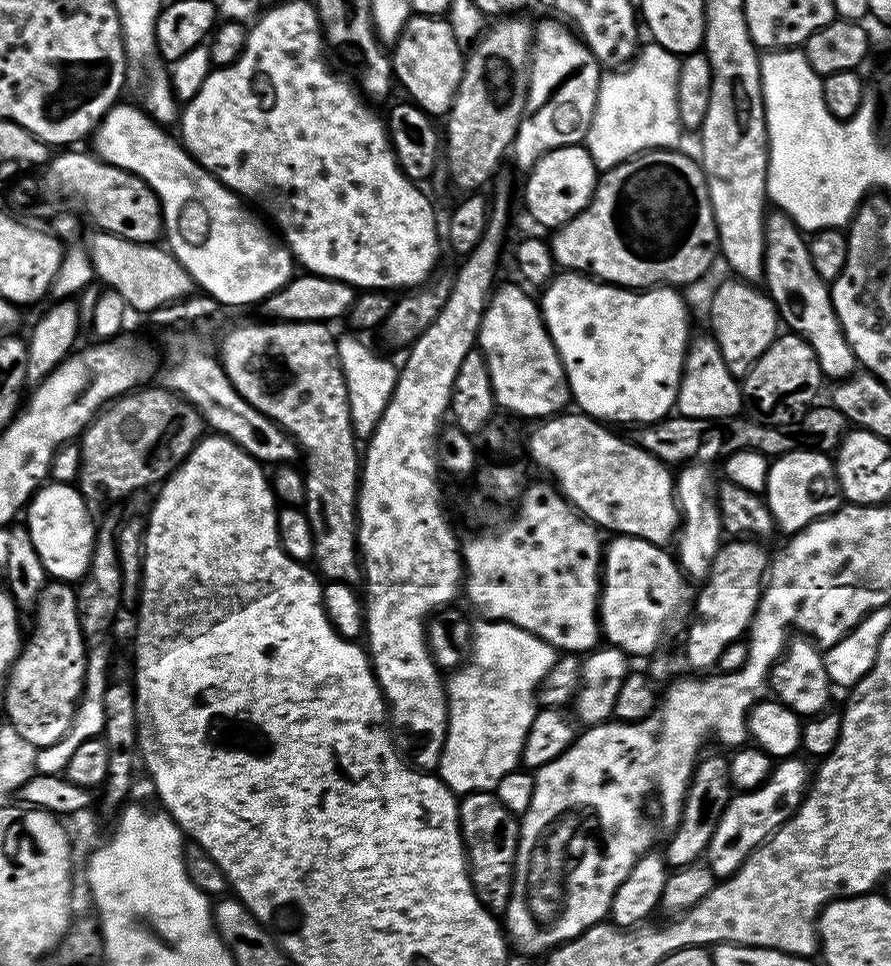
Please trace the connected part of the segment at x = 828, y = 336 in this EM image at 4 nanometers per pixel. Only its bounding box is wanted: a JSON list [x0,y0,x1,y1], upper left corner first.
[765,214,857,382]

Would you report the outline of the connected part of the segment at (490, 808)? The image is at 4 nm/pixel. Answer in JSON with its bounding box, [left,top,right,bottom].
[459,790,518,913]

